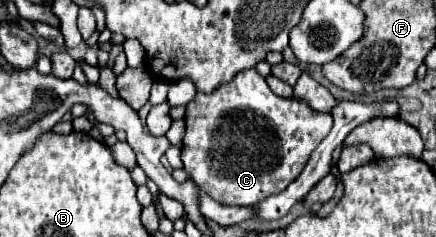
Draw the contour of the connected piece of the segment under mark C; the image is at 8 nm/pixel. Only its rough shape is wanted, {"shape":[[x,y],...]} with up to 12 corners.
{"shape":[[244,69],[186,105],[182,163],[222,205],[284,191],[332,115]]}

